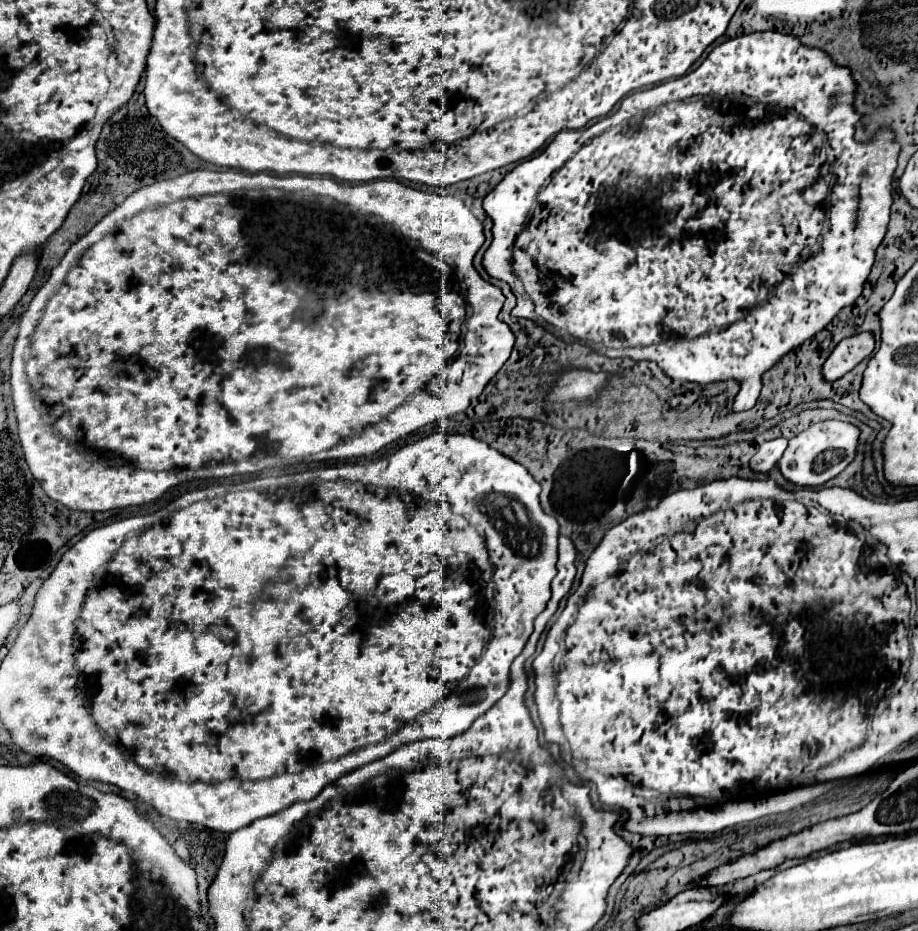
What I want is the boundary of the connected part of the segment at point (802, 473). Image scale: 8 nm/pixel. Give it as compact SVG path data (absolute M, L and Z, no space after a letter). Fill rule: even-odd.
M838 420L818 422L788 442L784 456L778 460L776 466L788 482L800 488L822 486L834 476L838 476L854 460L858 436L860 436L860 430L848 422L838 422Z

